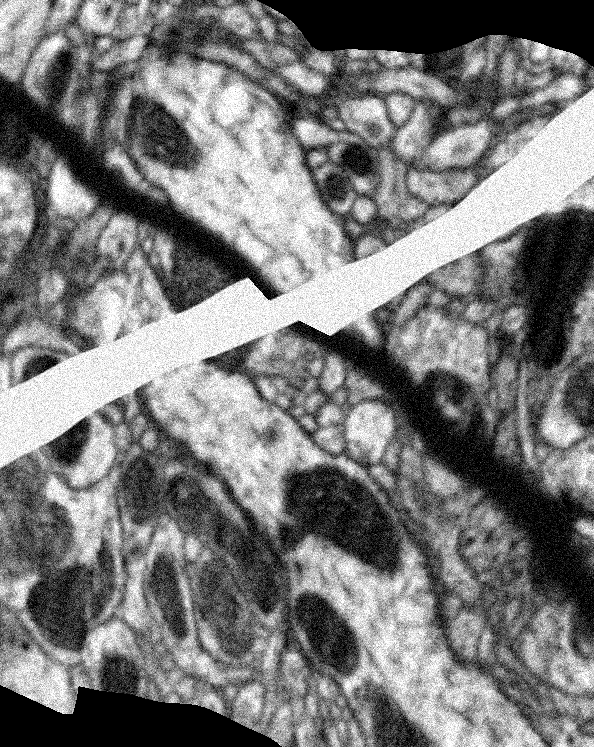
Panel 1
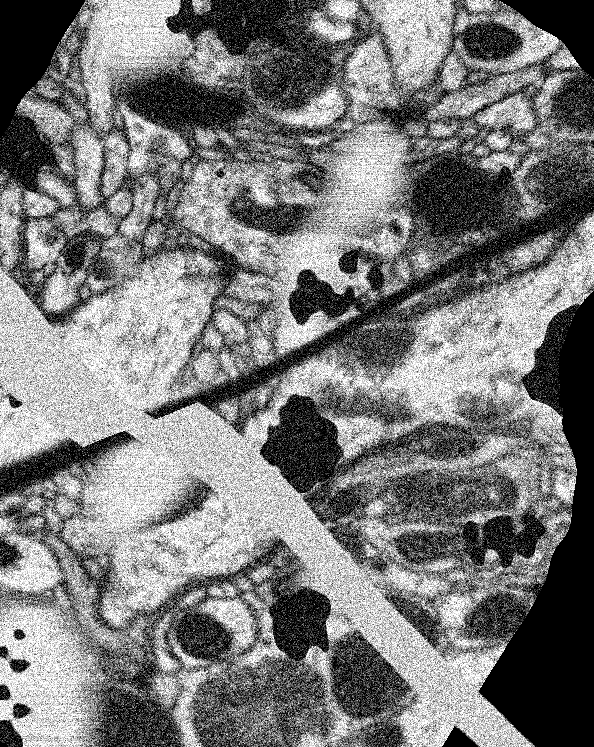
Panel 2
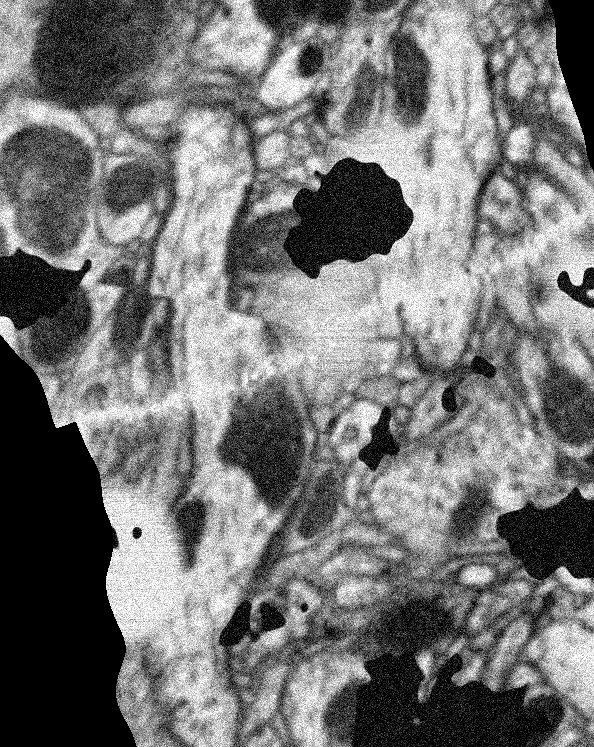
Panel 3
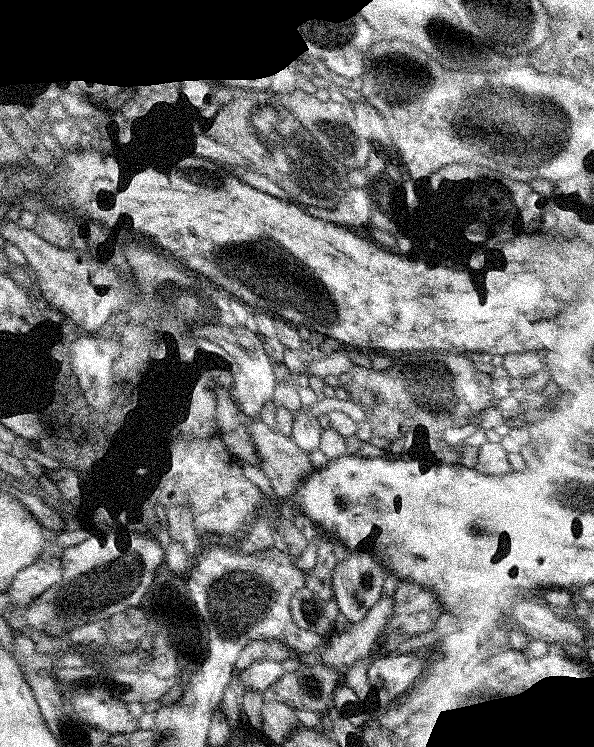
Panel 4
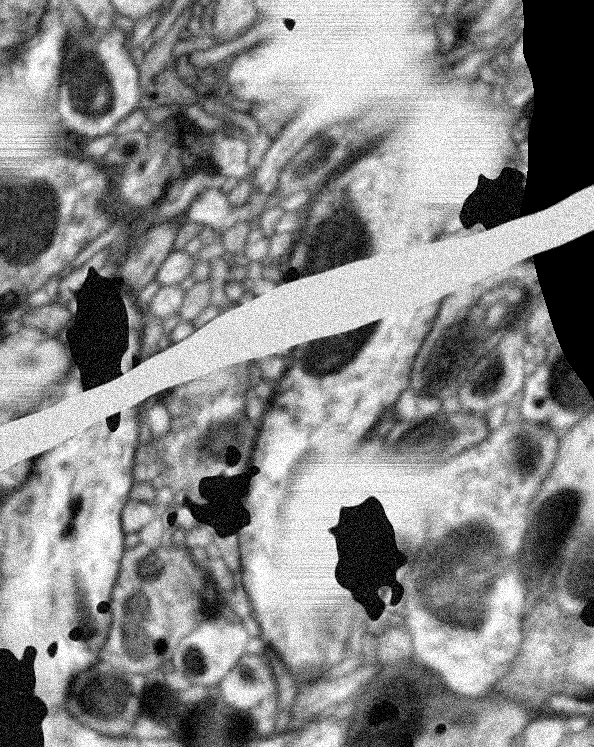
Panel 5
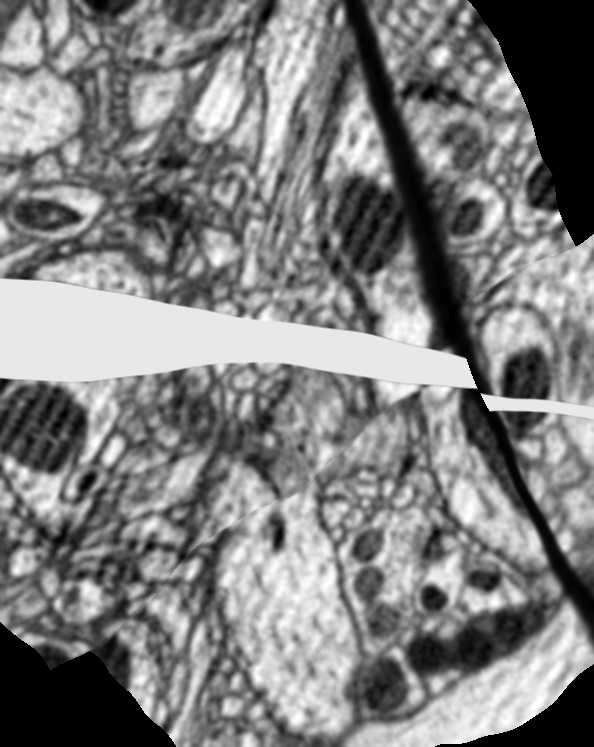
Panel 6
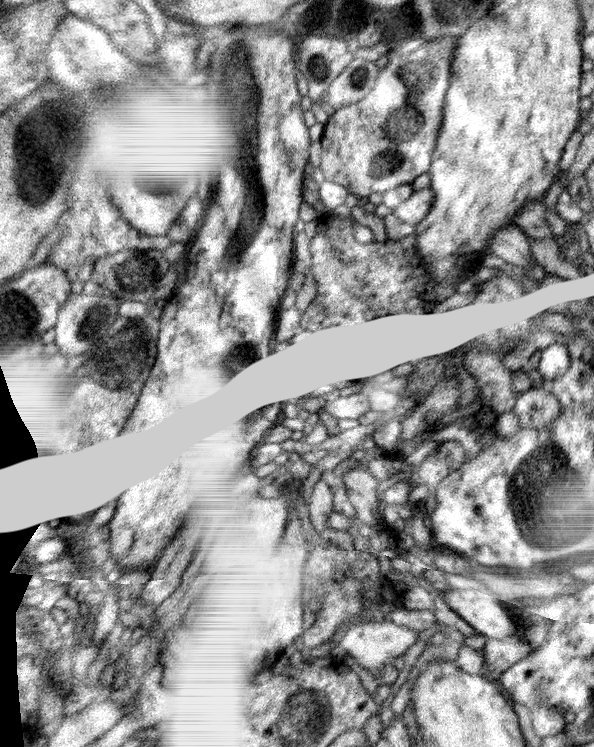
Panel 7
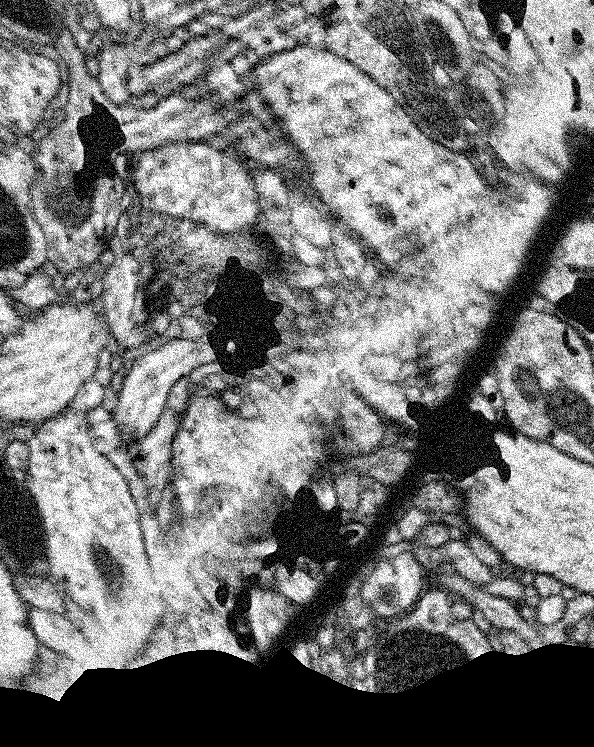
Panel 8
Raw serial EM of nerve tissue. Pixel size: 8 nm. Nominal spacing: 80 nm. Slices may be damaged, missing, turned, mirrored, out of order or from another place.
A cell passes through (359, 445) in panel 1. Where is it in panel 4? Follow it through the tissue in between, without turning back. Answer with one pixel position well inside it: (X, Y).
(255, 377)

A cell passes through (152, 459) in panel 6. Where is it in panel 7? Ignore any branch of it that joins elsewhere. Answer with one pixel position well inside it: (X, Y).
(494, 385)

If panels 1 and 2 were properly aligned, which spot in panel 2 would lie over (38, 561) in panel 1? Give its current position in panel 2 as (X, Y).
(318, 699)

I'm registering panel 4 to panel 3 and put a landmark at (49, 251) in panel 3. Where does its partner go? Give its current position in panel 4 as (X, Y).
(447, 107)

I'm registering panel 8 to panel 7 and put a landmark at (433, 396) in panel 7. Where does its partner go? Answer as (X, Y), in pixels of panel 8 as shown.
(367, 416)

